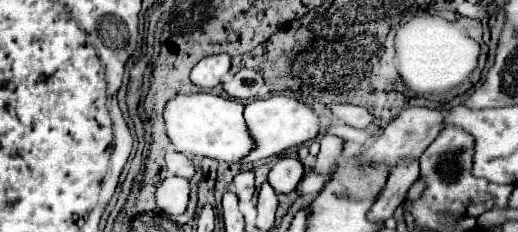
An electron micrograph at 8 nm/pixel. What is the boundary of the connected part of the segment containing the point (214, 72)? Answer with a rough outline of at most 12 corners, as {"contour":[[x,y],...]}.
{"contour":[[228,54],[202,58],[190,74],[198,88],[212,88],[230,70]]}

